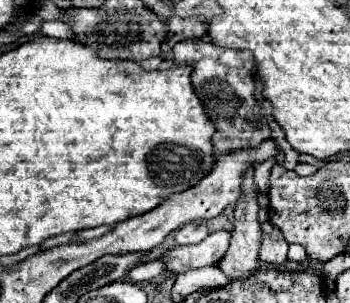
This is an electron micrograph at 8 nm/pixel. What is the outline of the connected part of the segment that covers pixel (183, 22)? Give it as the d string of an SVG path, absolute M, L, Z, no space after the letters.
M173 17L167 21L169 33L165 43L161 43L161 57L165 57L173 43L179 43L181 39L191 39L191 37L203 37L205 35L205 23L199 19L181 19L181 17Z

